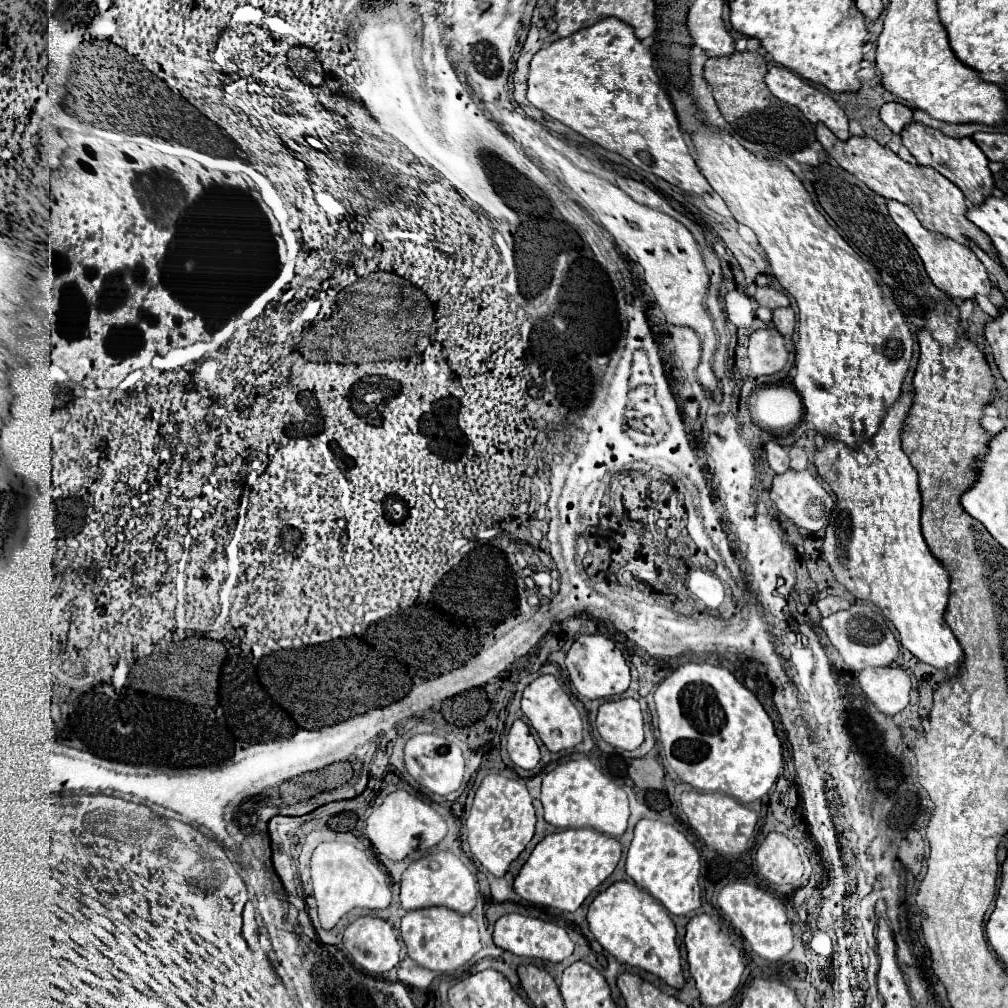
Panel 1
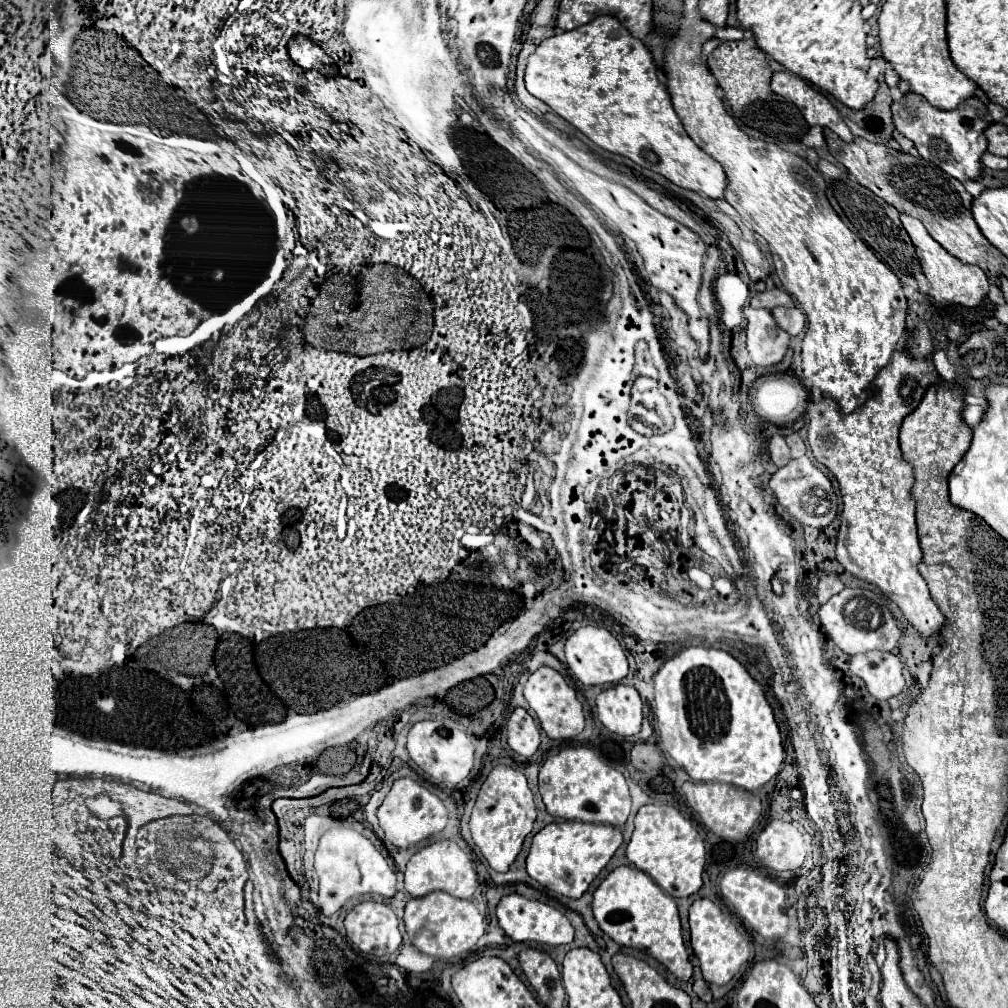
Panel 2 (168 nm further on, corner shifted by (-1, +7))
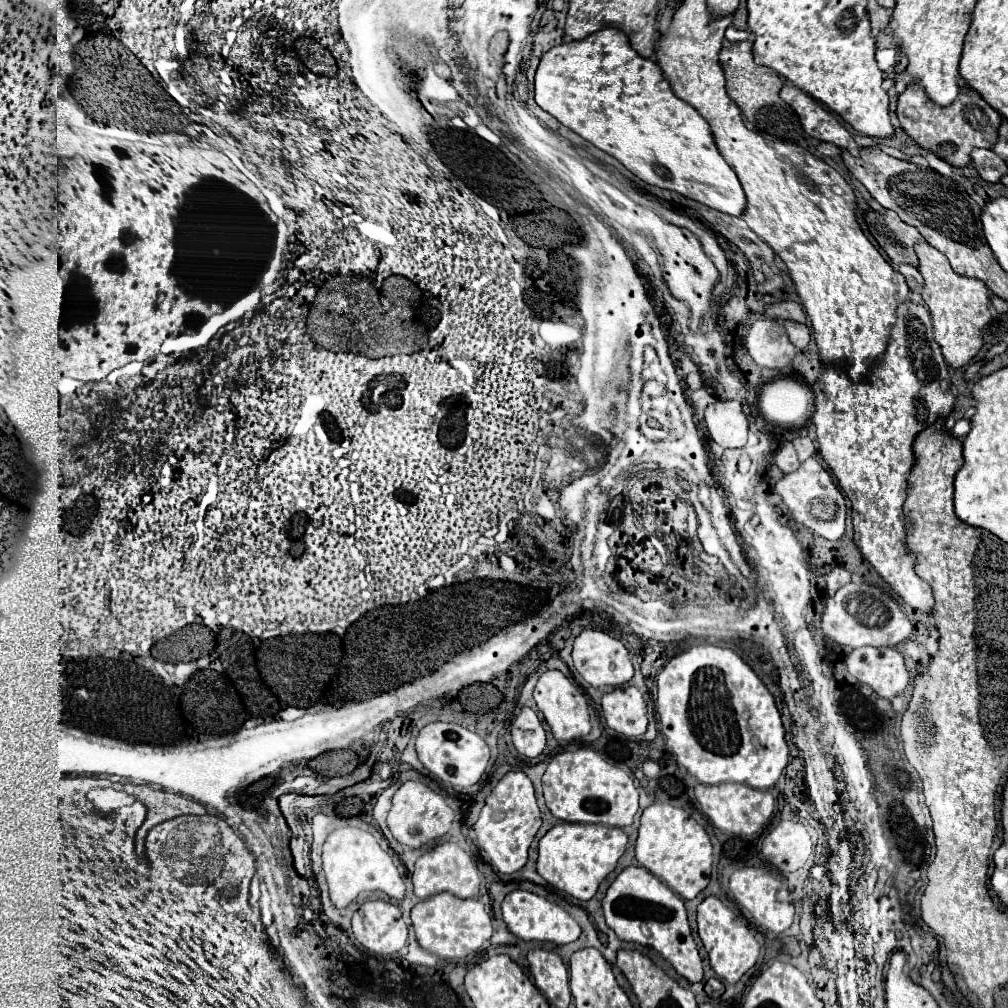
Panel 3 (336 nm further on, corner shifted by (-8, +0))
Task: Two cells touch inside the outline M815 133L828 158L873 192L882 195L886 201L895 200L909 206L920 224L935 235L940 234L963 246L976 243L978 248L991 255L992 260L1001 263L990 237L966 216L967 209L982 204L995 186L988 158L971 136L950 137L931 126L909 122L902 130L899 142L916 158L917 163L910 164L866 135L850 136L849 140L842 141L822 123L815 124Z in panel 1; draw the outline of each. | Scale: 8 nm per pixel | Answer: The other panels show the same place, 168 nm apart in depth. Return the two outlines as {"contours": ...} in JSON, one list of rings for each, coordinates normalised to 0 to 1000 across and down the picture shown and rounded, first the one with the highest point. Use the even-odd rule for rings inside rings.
{"contours":[[[[906,120],[897,125],[892,141],[909,157],[910,163],[927,167],[937,177],[952,187],[962,204],[971,204],[983,194],[984,188],[987,185],[985,171],[981,167],[980,157],[972,149],[972,146],[966,142],[963,135],[942,136],[938,132],[935,132],[934,129]]],[[[815,122],[809,123],[809,132],[821,157],[830,162],[830,165],[837,170],[846,174],[848,178],[859,183],[861,187],[866,188],[866,190],[875,193],[879,199],[888,198],[902,204],[913,222],[927,230],[928,233],[933,232],[955,244],[968,241],[970,246],[983,253],[984,258],[993,261],[986,243],[983,242],[982,235],[960,218],[958,210],[962,205],[961,199],[952,187],[937,177],[930,169],[923,165],[898,161],[883,147],[874,145],[870,139],[859,134],[843,135],[842,139],[835,140],[829,137],[827,132]]]]}

